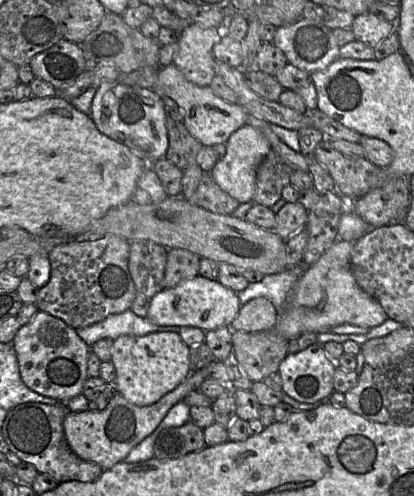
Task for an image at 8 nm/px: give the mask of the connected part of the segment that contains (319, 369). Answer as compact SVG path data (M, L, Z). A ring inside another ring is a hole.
M319 344L288 354L278 370L282 379L282 392L301 403L327 402L334 392L336 368L336 362Z

